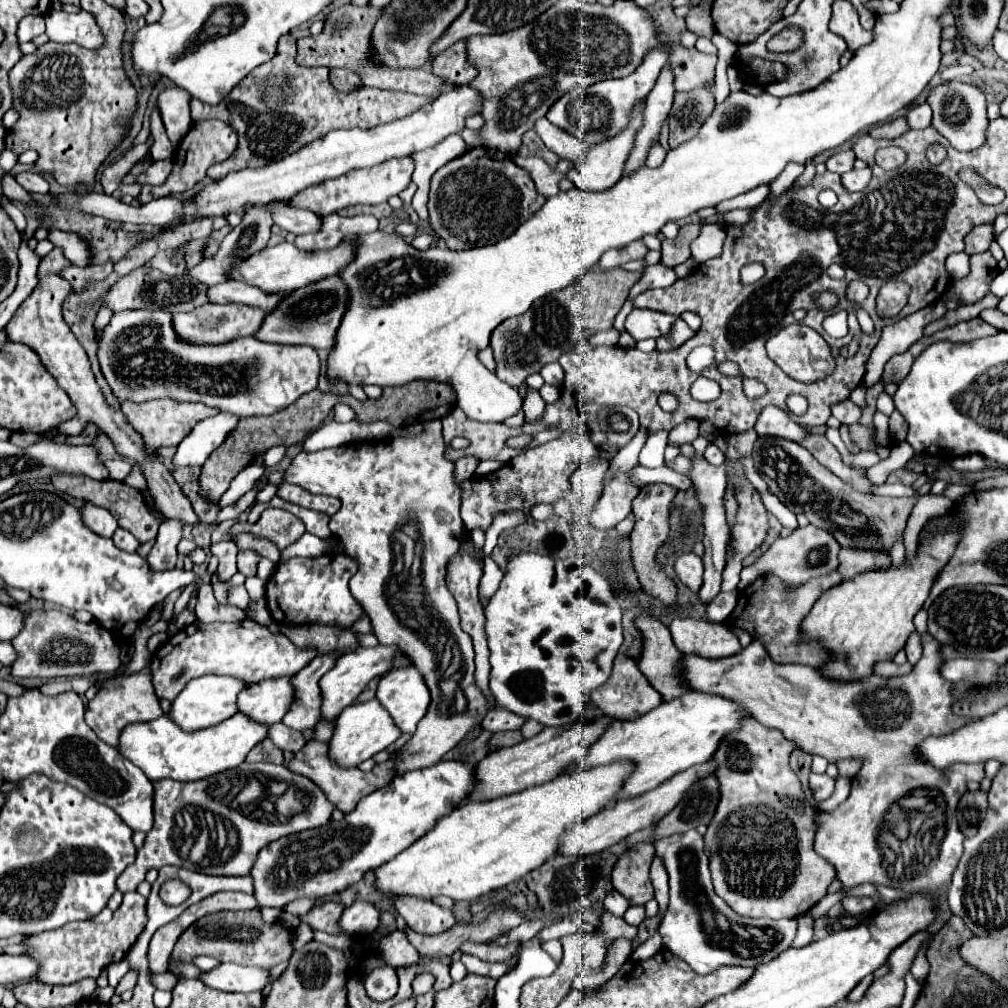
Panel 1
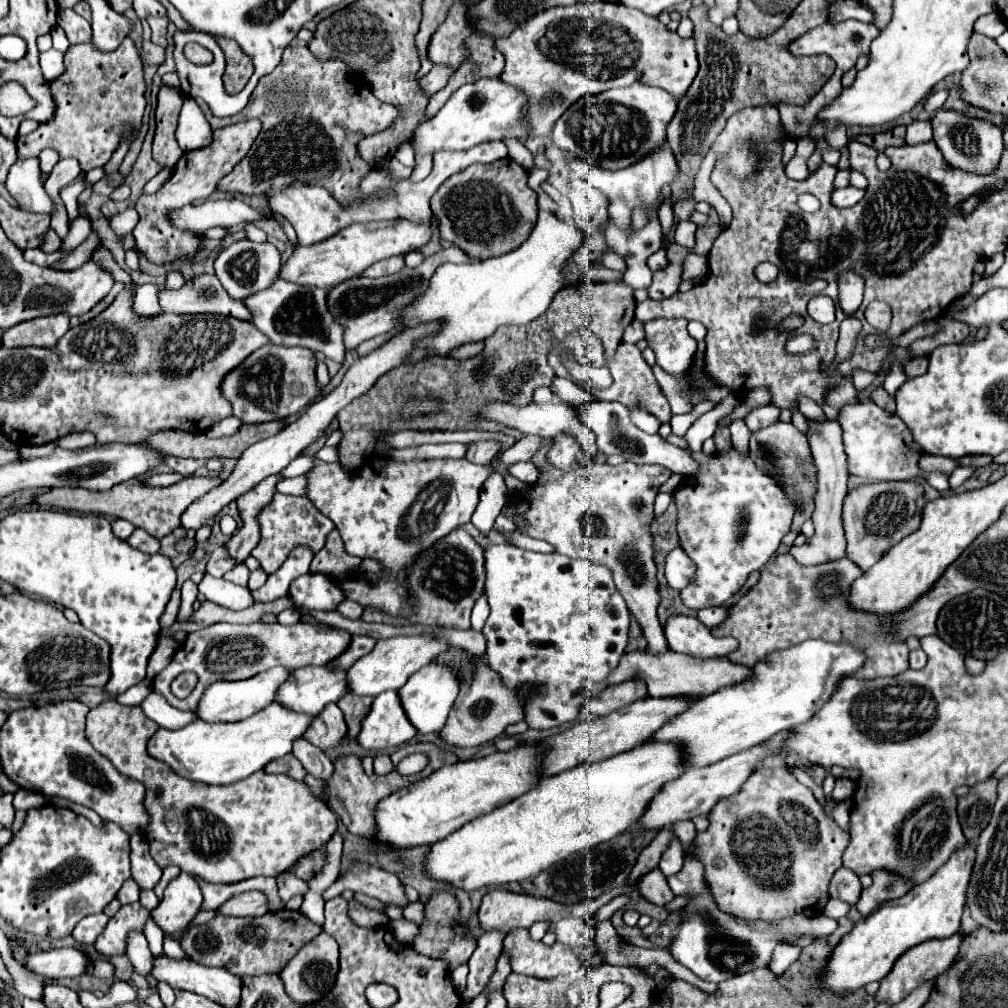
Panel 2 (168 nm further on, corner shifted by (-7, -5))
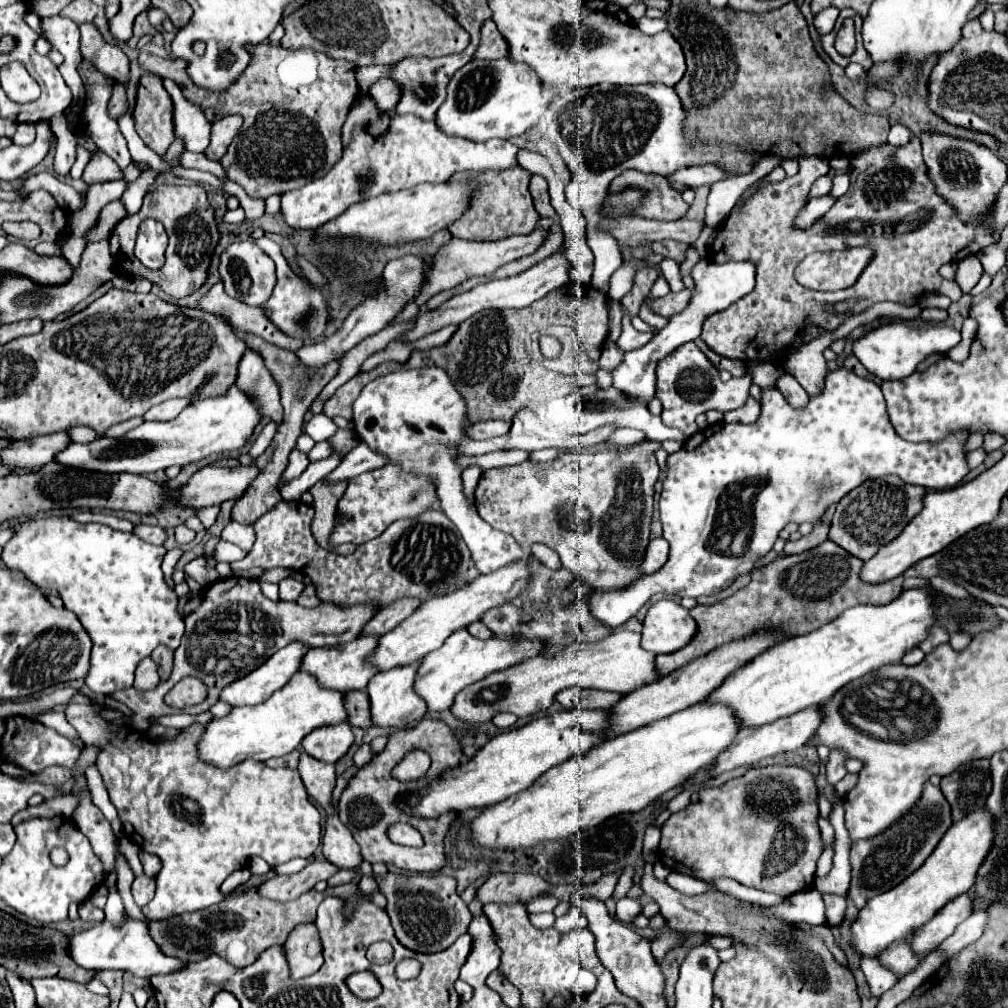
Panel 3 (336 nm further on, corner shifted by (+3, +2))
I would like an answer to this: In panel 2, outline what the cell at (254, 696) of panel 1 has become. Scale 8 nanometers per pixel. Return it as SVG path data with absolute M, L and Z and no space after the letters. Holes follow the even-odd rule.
M333 665L301 667L295 669L291 677L283 683L277 701L281 705L287 705L289 709L319 715L325 705L337 703L347 693L349 687L345 669L337 669Z

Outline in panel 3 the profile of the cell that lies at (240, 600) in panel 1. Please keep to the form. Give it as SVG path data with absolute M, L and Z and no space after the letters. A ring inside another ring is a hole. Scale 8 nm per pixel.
M45 516L37 520L19 522L11 528L15 534L3 546L3 564L11 570L23 572L29 582L41 590L57 590L65 608L77 614L79 622L93 640L91 670L85 684L95 694L111 694L133 686L133 674L137 664L153 652L157 644L167 644L171 650L179 646L185 634L183 618L177 614L177 594L167 588L161 572L161 560L165 556L163 546L155 546L139 540L135 534L117 532L103 524L81 524L71 516Z

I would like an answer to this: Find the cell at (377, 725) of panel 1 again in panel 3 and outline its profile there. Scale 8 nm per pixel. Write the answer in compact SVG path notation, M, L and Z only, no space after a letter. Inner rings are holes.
M413 662L409 666L401 666L395 670L379 672L375 674L367 684L367 694L371 702L371 724L377 728L405 728L415 724L417 720L425 718L425 702L413 692L413 678L419 662Z

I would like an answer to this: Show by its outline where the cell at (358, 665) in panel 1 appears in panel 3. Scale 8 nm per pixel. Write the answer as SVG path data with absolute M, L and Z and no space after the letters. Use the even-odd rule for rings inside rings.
M513 562L497 572L479 576L473 584L467 584L465 588L453 594L425 600L409 618L405 618L405 622L401 622L399 626L389 630L389 634L383 634L379 638L377 648L367 656L367 664L375 666L379 672L385 672L397 666L407 666L409 662L417 662L425 654L441 648L443 642L453 634L453 630L469 626L471 622L477 622L479 616L489 608L515 598L527 586L529 576L531 572L525 562Z

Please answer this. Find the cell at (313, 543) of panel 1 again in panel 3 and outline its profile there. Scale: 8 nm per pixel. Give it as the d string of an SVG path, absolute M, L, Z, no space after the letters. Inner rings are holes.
M225 578L215 582L201 602L201 606L185 618L185 636L175 650L173 672L167 681L161 681L153 690L141 692L134 687L115 692L113 696L133 710L131 722L137 730L147 730L155 718L187 712L207 712L219 700L219 690L233 680L239 680L261 666L271 654L287 646L289 642L305 642L309 648L339 646L359 636L363 624L377 612L375 604L363 604L353 608L339 608L323 602L317 608L301 608L295 602L271 602L263 596L259 580L255 578ZM185 676L195 676L207 686L207 698L183 710L165 704L165 694Z

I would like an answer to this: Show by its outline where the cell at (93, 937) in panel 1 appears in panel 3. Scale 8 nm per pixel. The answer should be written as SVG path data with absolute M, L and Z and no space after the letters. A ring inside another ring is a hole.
M89 900L79 906L79 916L81 916L81 920L85 920L85 922L95 922L95 924L97 924L97 922L103 922L103 918L105 918L103 910L95 908Z

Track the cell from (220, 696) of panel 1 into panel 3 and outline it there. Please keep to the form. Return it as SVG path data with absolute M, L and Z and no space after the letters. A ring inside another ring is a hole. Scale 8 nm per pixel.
M291 642L289 646L275 652L257 670L225 686L225 690L221 690L221 702L233 708L255 706L259 702L265 702L273 692L283 688L289 682L289 678L299 670L299 662L305 656L305 652L307 646Z

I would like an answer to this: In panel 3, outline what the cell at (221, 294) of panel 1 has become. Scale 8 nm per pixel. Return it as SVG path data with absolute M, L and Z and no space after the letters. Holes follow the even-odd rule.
M265 236L259 238L259 240L255 240L255 244L257 244L257 246L275 262L275 266L277 266L277 284L275 284L275 288L273 288L273 294L271 294L269 302L265 302L265 306L261 306L263 312L265 312L265 316L267 316L283 334L293 336L293 338L299 338L299 340L303 340L305 344L311 344L311 342L323 338L323 336L325 336L325 330L327 330L327 322L329 322L329 306L327 306L327 302L325 302L323 292L321 292L311 280L307 280L307 278L303 278L303 276L297 276L297 274L291 270L291 266L287 264L287 260L285 260L283 254L281 254L279 244L275 244L273 240L269 240L269 238L265 238Z

